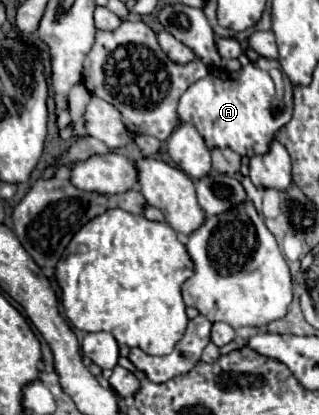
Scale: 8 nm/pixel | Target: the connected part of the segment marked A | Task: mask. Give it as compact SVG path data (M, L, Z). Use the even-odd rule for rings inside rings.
M260 57L254 63L248 63L240 71L234 73L222 73L218 69L212 69L204 79L196 81L178 101L178 117L182 123L192 123L200 135L204 135L204 141L208 143L208 149L224 149L230 147L238 155L264 155L270 151L270 143L276 139L276 133L280 127L284 127L292 119L292 85L288 77L284 77L284 97L276 97L276 87L270 77L270 69L278 69L280 63L272 59Z

